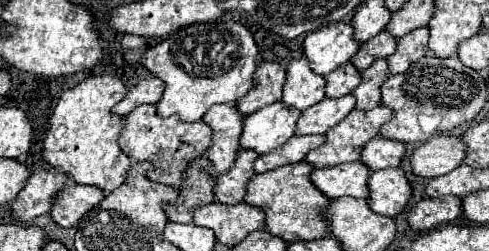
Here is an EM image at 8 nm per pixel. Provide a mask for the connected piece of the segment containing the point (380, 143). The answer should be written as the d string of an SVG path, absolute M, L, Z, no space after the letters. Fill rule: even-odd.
M383 136L371 138L361 150L361 162L369 170L383 170L393 168L401 164L401 158L405 154L405 144L395 140L385 140Z

